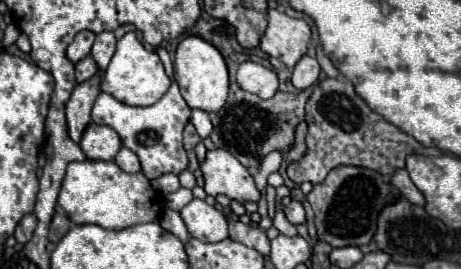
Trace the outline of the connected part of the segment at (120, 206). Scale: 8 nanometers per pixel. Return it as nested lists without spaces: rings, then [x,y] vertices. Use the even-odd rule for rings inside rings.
[[[73,161],[67,167],[59,207],[69,215],[73,225],[93,223],[103,229],[125,229],[139,223],[155,221],[163,211],[163,197],[151,187],[143,173],[125,173],[113,161]]]

